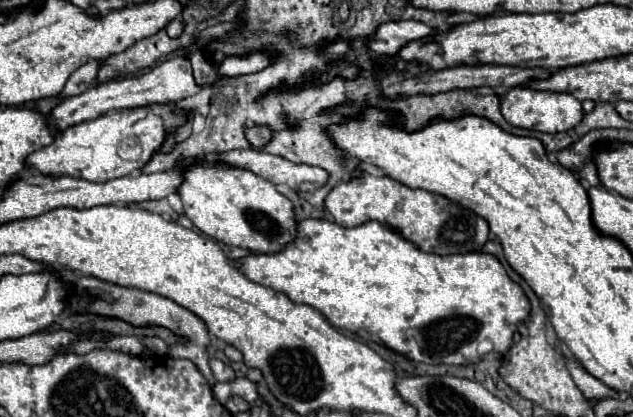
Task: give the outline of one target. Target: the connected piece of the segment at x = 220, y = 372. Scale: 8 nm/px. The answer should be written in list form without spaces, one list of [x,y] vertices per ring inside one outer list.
[[[214,360],[214,362],[212,362],[212,374],[214,374],[214,378],[216,378],[218,382],[228,382],[228,380],[234,378],[234,370],[228,368],[228,366],[226,366],[224,362],[220,362],[220,360]]]

